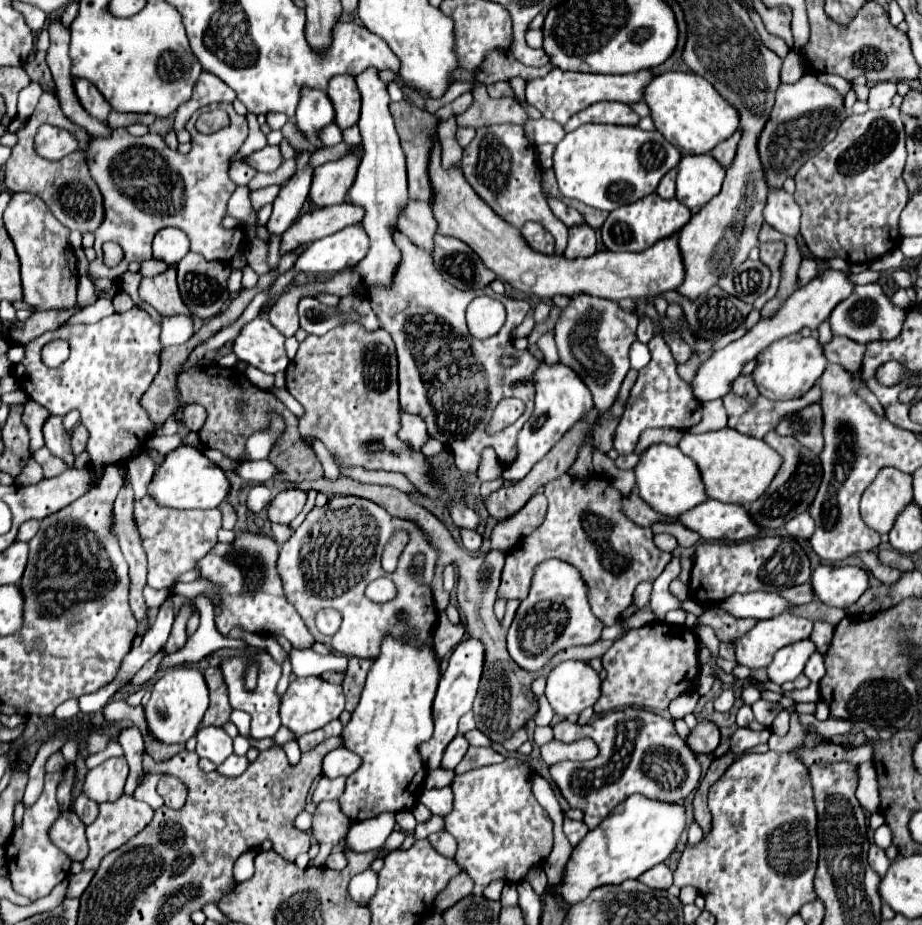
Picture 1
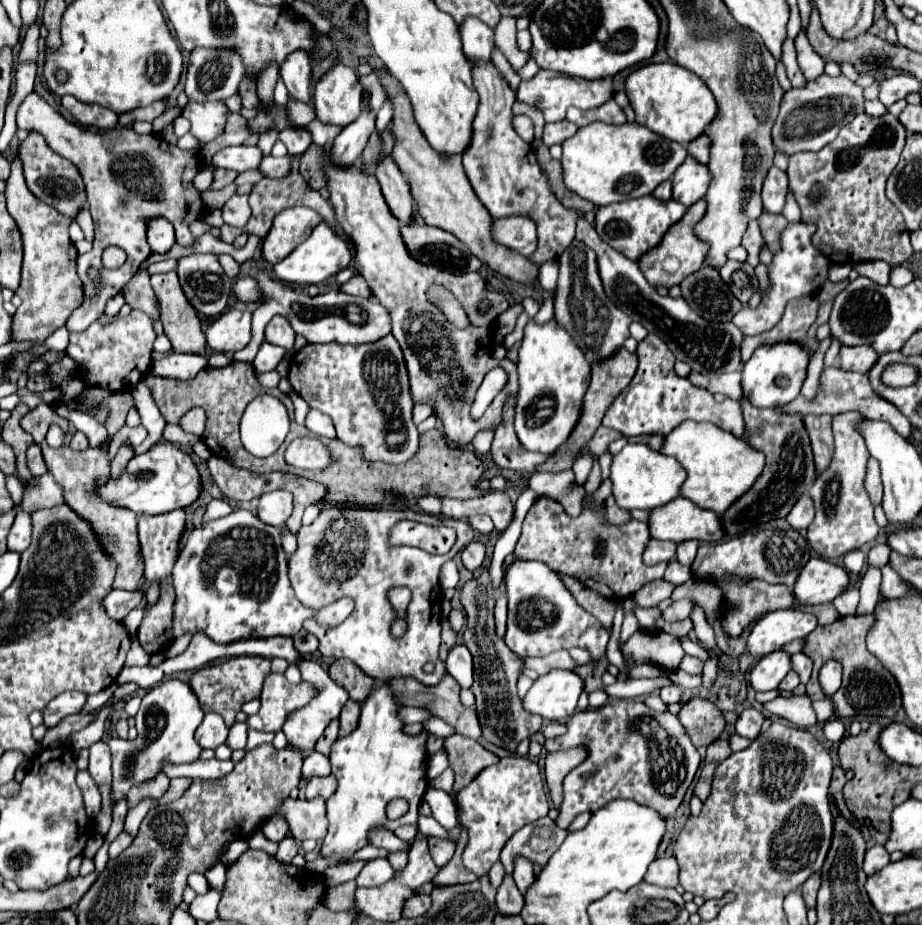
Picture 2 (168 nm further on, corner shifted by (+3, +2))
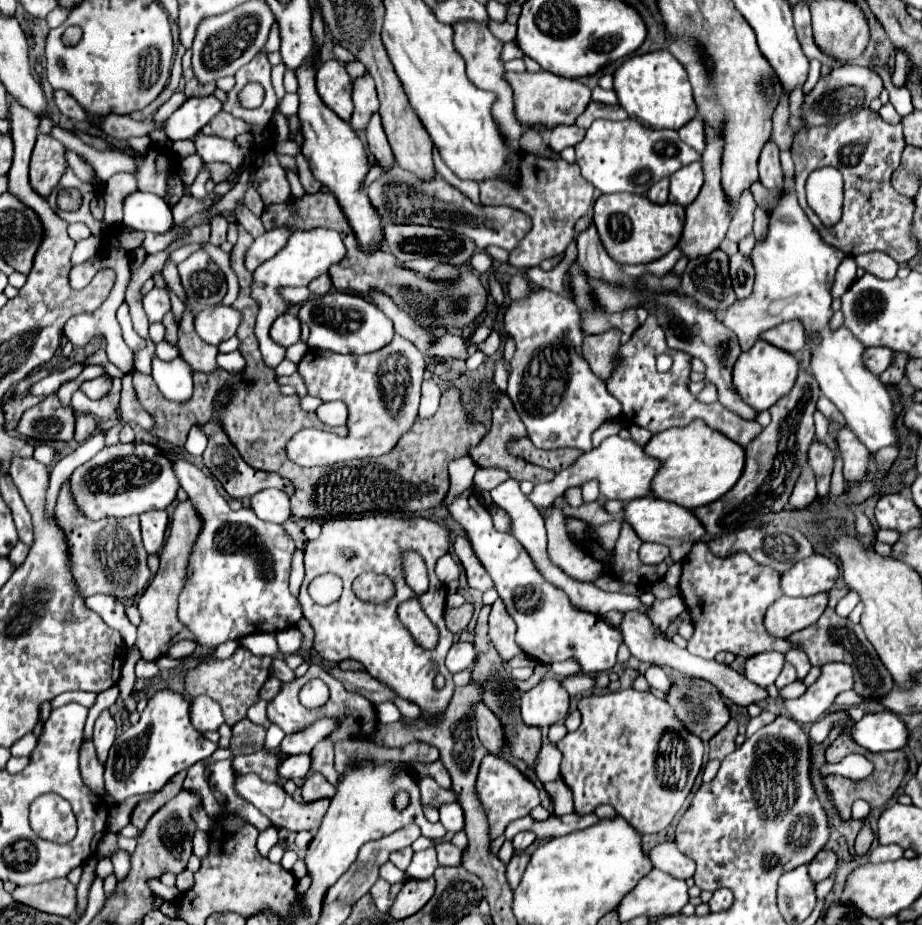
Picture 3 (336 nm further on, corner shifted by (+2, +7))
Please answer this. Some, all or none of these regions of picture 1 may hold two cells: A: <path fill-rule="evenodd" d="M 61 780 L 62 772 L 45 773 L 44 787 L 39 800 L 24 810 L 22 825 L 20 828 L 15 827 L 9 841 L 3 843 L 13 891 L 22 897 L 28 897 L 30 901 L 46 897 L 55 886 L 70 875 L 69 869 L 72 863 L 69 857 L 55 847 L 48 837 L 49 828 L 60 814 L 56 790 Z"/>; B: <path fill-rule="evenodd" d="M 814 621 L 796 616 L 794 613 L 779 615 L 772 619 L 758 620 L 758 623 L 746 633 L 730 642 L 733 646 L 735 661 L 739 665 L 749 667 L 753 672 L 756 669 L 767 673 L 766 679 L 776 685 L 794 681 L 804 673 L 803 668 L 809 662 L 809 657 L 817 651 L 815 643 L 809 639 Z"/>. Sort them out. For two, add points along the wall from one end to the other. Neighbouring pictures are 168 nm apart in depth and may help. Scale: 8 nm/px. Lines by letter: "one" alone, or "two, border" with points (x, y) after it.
A: one
B: two, border (808, 638), (805, 637), (783, 646), (772, 657), (764, 670)

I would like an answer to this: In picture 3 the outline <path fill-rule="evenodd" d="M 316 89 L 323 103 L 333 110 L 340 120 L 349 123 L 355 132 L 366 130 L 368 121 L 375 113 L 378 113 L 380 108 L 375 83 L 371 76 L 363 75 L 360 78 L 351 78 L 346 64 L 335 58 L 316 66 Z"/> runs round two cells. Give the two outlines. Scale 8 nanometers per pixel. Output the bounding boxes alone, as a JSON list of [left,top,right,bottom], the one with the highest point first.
[[316,58,354,123],[349,75,380,132]]

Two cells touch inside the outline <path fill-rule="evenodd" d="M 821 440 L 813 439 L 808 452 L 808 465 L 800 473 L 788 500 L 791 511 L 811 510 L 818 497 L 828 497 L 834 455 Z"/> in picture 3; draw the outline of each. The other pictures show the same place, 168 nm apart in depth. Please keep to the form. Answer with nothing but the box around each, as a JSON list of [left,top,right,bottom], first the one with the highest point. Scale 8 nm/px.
[[808,439,834,497],[788,465,818,511]]

